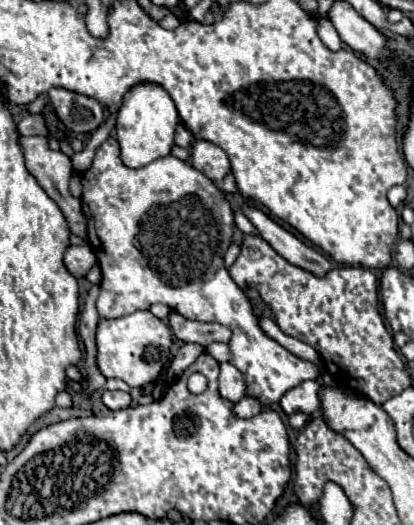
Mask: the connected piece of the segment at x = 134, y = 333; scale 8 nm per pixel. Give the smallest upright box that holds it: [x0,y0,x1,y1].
[96,310,172,388]

